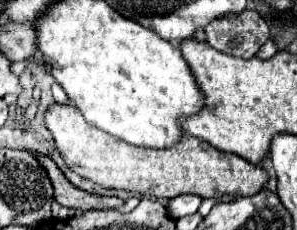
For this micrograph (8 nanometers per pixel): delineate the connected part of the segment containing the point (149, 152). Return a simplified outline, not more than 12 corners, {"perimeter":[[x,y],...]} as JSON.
{"perimeter":[[71,104],[45,122],[67,166],[103,188],[171,200],[257,194],[263,168],[189,134],[131,146]]}

